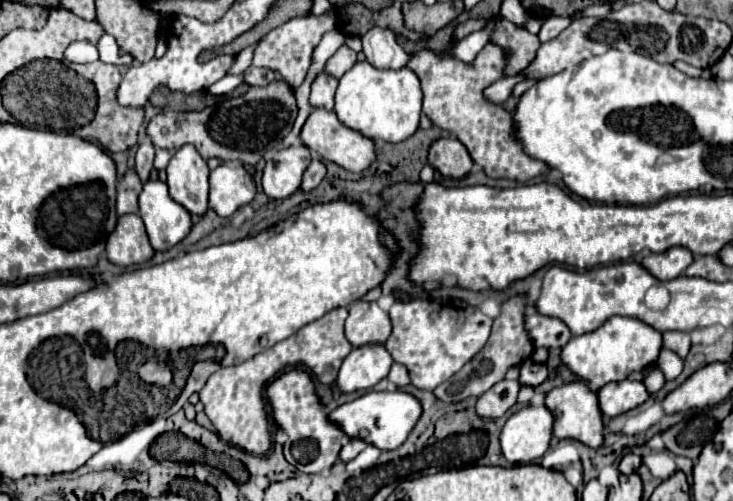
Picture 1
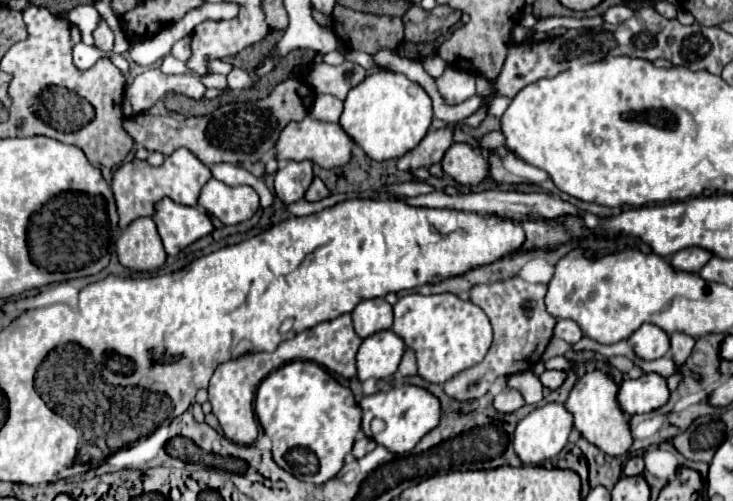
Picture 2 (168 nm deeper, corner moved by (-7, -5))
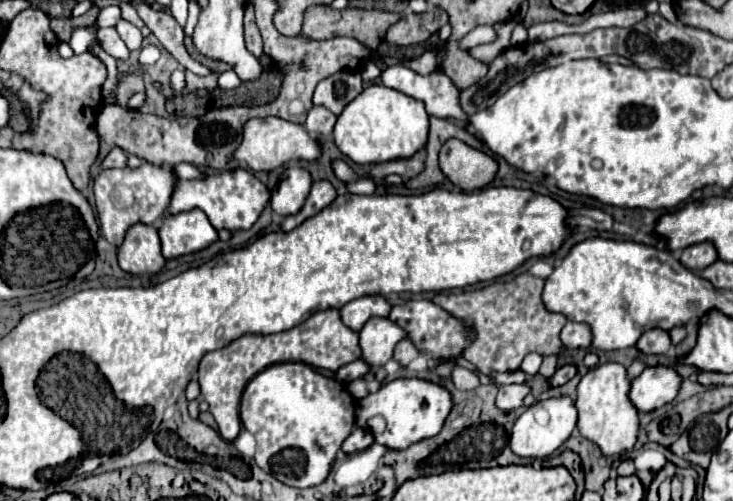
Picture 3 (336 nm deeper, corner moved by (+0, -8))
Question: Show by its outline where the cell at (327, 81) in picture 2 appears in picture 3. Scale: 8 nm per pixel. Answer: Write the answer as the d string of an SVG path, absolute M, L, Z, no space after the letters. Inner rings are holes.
M339 71L323 79L313 95L313 105L327 107L335 115L341 115L345 105L349 105L363 91L363 79L353 71Z

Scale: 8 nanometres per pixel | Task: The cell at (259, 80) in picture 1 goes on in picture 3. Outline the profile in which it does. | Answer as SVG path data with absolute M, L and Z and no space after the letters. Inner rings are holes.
M129 1L139 17L143 19L143 23L151 29L151 33L163 43L163 47L189 71L197 73L197 75L207 75L211 73L207 67L203 67L201 63L197 63L195 59L189 57L189 53L185 51L185 45L183 45L183 29L179 27L179 23L171 17L171 13L163 13L163 11L155 11L151 9L149 5L145 3L139 3L139 1Z

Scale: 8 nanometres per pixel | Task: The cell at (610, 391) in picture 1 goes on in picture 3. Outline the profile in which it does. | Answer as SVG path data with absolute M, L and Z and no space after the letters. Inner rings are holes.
M657 365L647 367L637 379L631 383L631 403L641 411L653 411L671 403L681 387L681 375L673 367Z

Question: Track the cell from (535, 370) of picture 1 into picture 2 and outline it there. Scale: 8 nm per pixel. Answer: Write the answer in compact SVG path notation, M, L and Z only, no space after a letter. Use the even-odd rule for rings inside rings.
M544 370L538 378L540 378L540 382L542 382L542 386L544 386L544 388L556 390L556 388L564 382L566 374L564 374L562 370Z

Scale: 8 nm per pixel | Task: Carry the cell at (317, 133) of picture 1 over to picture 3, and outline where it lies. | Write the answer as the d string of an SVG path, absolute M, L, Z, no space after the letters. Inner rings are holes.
M265 117L265 119L249 119L243 125L243 141L235 149L233 157L245 161L253 171L271 171L285 165L291 159L307 159L313 161L321 155L317 139L313 139L303 125L289 123L279 117Z

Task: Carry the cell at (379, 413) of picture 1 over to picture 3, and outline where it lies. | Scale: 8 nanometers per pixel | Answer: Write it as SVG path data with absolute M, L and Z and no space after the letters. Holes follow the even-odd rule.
M395 379L385 383L379 391L369 393L357 401L355 419L359 427L365 427L367 419L373 415L383 415L387 419L387 429L375 435L375 441L389 449L407 449L409 445L435 437L441 429L449 411L453 409L453 395L433 381L425 379Z

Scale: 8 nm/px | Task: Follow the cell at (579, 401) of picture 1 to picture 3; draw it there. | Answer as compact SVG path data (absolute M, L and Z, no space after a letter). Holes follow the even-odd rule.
M603 363L593 369L581 379L575 395L575 405L579 411L579 431L583 437L599 445L603 455L617 455L631 451L637 441L639 431L639 411L633 407L629 399L631 379L627 371L619 363Z

